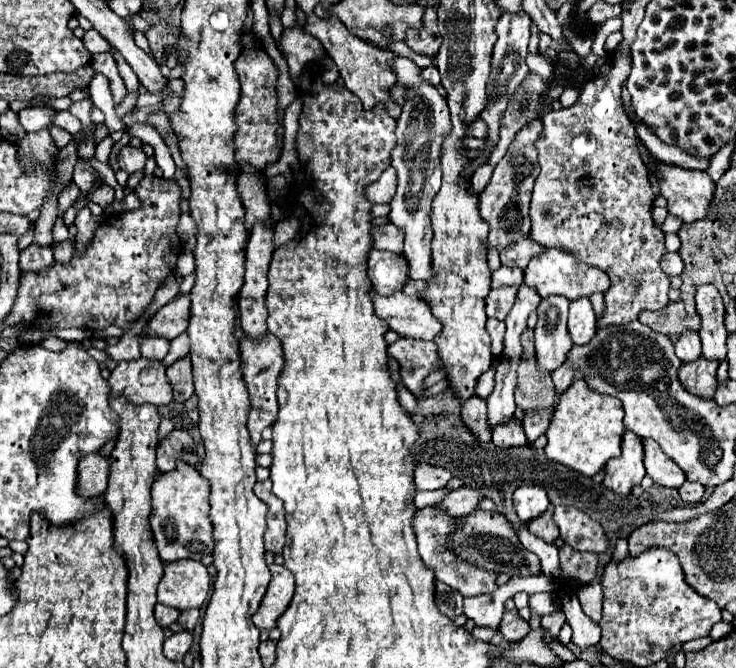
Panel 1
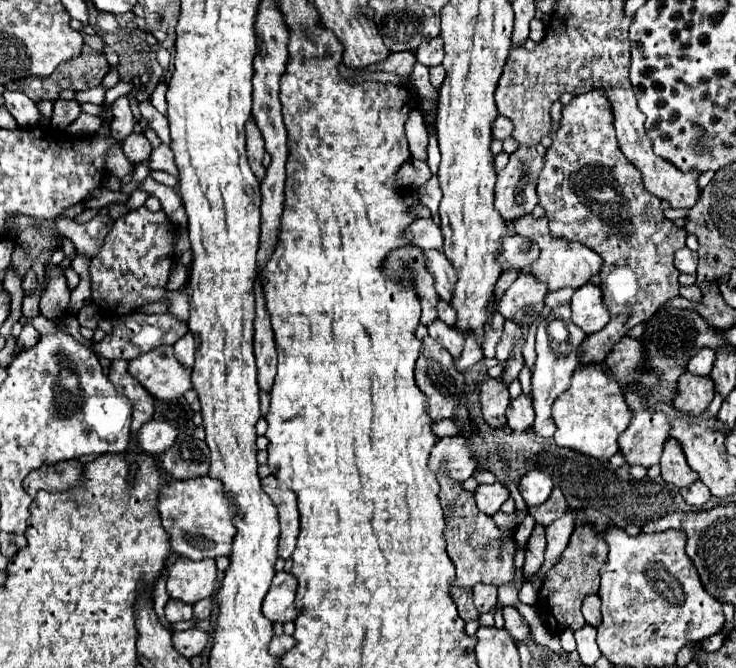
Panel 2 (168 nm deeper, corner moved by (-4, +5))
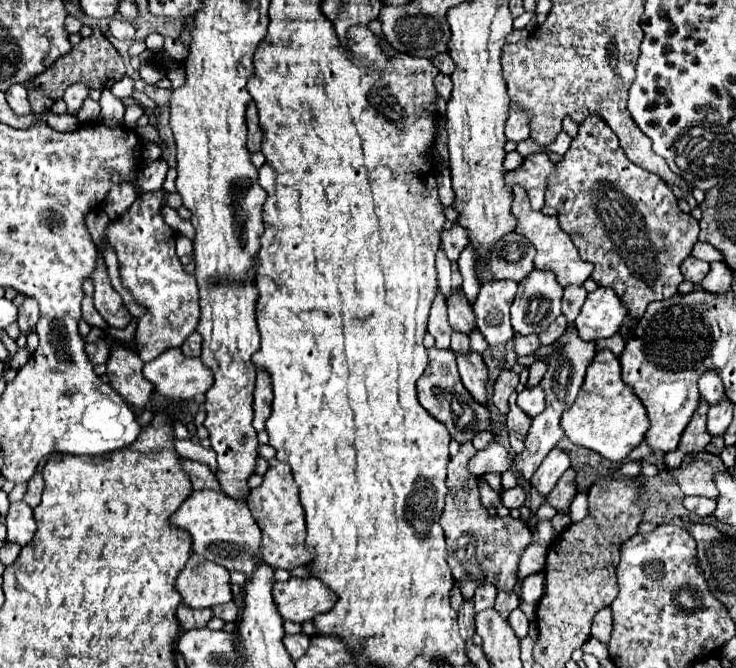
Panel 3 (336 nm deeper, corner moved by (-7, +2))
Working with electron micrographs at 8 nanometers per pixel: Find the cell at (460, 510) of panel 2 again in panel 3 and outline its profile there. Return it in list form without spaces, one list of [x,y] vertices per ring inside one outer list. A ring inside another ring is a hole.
[[[466,442],[460,446],[460,452],[448,462],[448,494],[440,522],[448,544],[448,564],[464,598],[472,598],[474,590],[484,582],[494,584],[496,590],[512,592],[514,584],[518,582],[520,556],[532,542],[532,534],[522,520],[514,520],[510,516],[492,518],[480,504],[476,476],[466,470],[466,462],[474,456],[474,452],[476,448],[472,446],[472,442]]]

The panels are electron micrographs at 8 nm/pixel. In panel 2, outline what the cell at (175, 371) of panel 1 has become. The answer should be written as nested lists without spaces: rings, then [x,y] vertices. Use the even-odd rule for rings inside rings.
[[[187,331],[175,345],[175,357],[181,365],[187,365],[187,367],[193,367],[193,355],[195,355],[195,343],[193,343],[193,335],[191,331]]]

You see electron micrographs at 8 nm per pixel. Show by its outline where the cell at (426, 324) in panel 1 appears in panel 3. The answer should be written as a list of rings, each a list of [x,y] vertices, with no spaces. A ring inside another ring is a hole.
[[[476,352],[456,354],[456,362],[458,362],[458,372],[460,372],[460,378],[462,378],[462,384],[480,404],[484,404],[486,402],[488,370],[482,362],[482,356],[476,354]]]

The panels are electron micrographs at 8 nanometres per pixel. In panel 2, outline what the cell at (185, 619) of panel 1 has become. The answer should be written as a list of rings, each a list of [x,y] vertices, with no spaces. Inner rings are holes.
[[[201,599],[199,603],[193,605],[195,609],[195,619],[209,619],[211,617],[211,611],[213,611],[213,601],[211,599]]]

